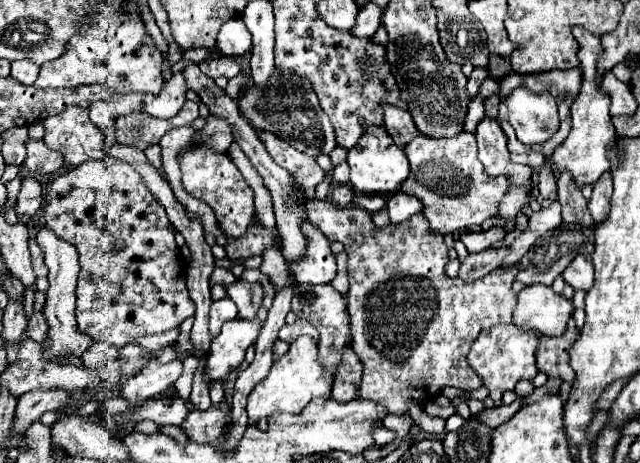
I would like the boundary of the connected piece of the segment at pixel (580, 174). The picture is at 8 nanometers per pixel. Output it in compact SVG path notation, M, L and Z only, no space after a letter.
M572 26L572 34L578 42L578 60L582 68L582 86L580 92L570 108L570 118L572 118L572 130L568 138L554 150L552 160L560 172L570 172L574 182L578 186L584 184L594 184L606 170L610 170L610 158L608 150L616 142L616 130L612 126L612 120L608 116L608 106L610 106L610 94L604 94L600 82L598 82L598 58L602 54L602 42L600 36L590 34L588 30L580 26Z

